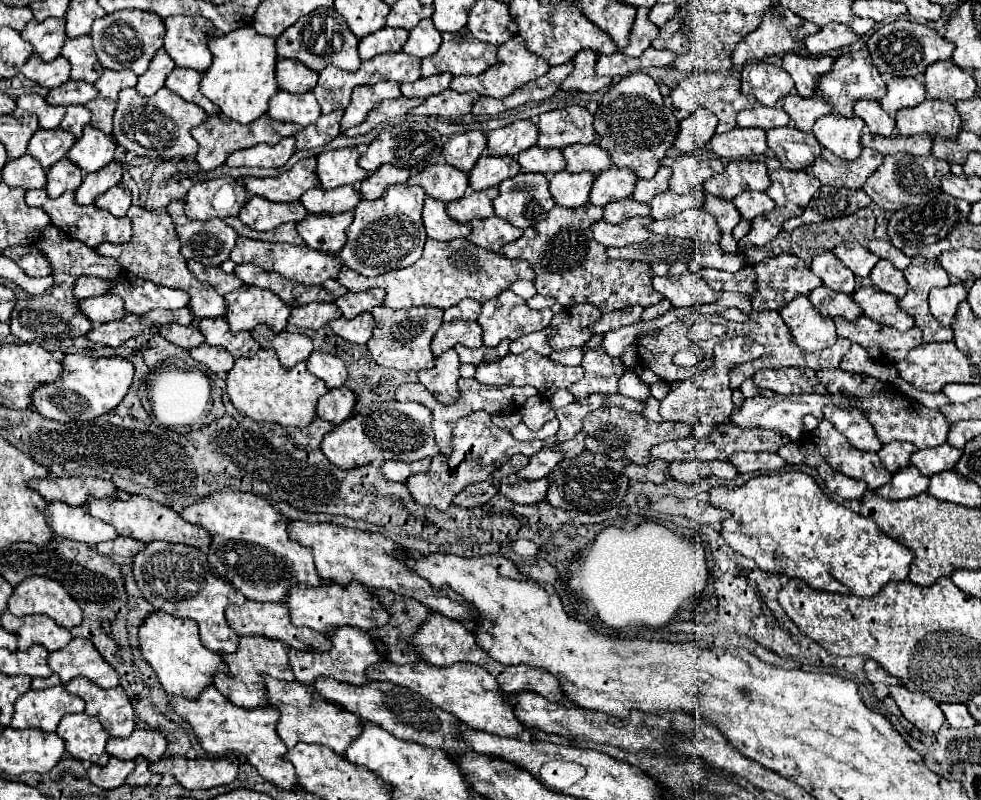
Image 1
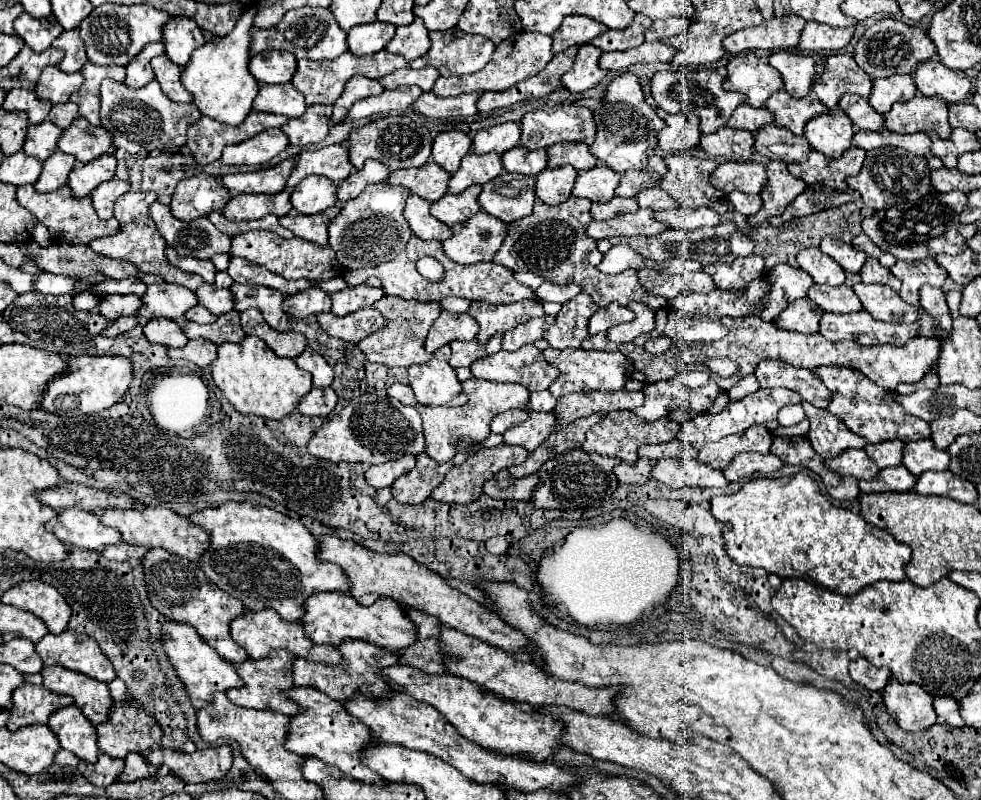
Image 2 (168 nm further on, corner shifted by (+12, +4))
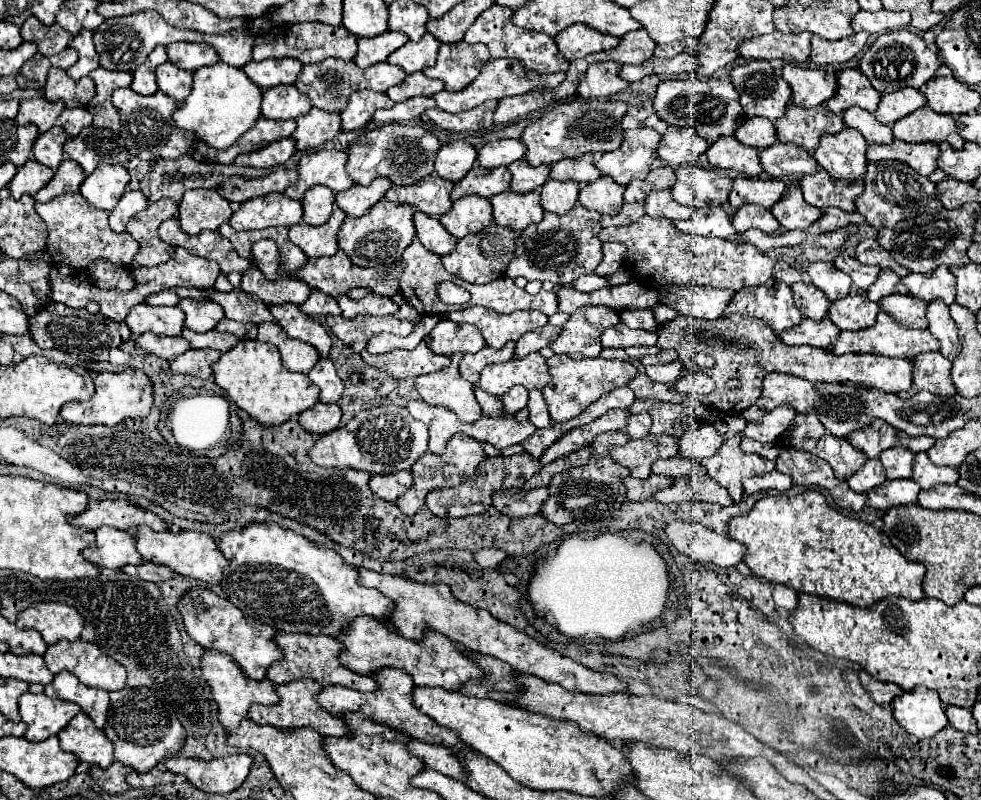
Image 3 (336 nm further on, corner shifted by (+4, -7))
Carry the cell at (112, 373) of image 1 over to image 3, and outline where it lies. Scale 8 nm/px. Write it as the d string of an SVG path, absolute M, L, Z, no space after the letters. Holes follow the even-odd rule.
M125 370L119 374L99 372L95 378L95 396L87 402L65 404L59 416L69 424L105 424L115 426L127 418L145 418L151 412L153 388L141 370Z

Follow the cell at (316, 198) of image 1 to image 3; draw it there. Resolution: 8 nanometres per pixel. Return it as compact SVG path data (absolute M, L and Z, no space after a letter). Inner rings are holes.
M315 186L309 188L309 192L305 192L303 198L303 224L311 224L311 226L321 226L329 220L331 212L333 212L333 204L335 204L335 196L329 188L323 186Z

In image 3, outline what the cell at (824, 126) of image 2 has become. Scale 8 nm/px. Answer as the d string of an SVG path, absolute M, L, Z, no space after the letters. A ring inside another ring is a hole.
M843 128L835 136L821 136L819 146L813 150L813 158L821 168L829 172L833 180L855 182L865 174L865 140L861 132Z

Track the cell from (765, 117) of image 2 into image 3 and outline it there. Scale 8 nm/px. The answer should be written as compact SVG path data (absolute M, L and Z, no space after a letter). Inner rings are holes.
M749 118L739 128L739 132L735 132L735 138L741 144L757 148L757 150L763 150L763 148L767 148L767 146L777 142L773 122L771 120L763 120L763 118Z

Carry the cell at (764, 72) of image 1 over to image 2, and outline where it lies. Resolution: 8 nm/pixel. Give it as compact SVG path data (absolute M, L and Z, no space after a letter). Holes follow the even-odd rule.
M741 53L727 63L723 89L739 91L747 97L749 105L763 107L775 91L783 89L783 79L777 69L761 61L755 53Z

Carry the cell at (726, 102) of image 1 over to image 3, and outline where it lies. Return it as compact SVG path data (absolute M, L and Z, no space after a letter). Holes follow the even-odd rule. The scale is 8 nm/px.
M693 78L693 80L661 80L653 100L653 108L661 120L671 126L693 126L699 136L713 144L719 136L735 136L735 130L743 124L745 112L739 104L735 86L719 78Z

